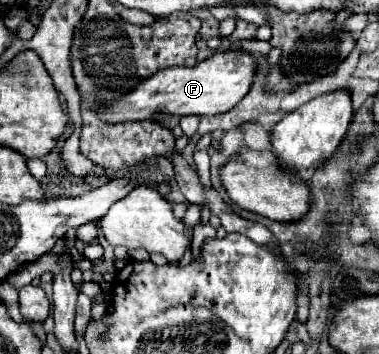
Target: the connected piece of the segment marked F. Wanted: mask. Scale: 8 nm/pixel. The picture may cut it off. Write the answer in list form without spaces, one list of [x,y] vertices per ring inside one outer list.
[[[217,50],[213,56],[195,64],[193,68],[169,68],[153,74],[133,88],[133,94],[123,96],[119,102],[103,110],[107,122],[127,122],[145,120],[155,112],[169,114],[197,114],[197,116],[217,116],[229,112],[247,96],[257,76],[257,60],[245,50]]]

